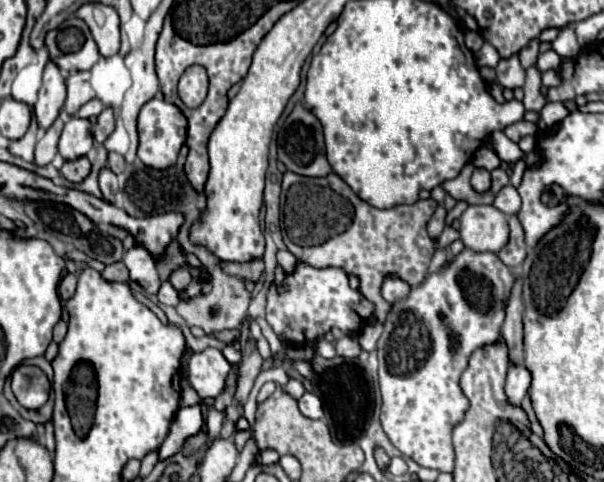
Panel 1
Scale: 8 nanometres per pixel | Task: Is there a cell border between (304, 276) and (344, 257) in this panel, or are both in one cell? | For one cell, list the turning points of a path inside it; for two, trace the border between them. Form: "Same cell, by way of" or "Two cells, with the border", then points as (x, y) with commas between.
Two cells, with the border (297, 262), (306, 263), (307, 266), (315, 267), (318, 269), (335, 267), (339, 270), (345, 271), (349, 276)

